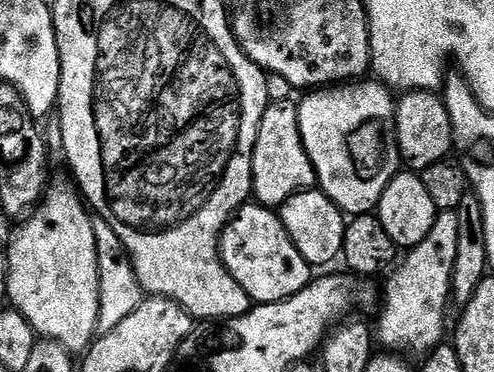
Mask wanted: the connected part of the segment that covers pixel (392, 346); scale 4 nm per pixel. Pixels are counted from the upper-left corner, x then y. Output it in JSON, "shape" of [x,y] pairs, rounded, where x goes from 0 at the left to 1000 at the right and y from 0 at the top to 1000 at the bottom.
{"shape":[[[925,565],[889,570],[860,645],[836,661],[824,677],[830,683],[824,691],[820,683],[804,720],[787,737],[791,745],[781,766],[781,812],[773,820],[765,884],[761,874],[763,914],[769,927],[773,914],[781,935],[775,941],[798,954],[870,954],[905,914],[903,828],[911,820],[911,774],[919,766],[919,718],[929,710],[929,632],[931,589]]]}

